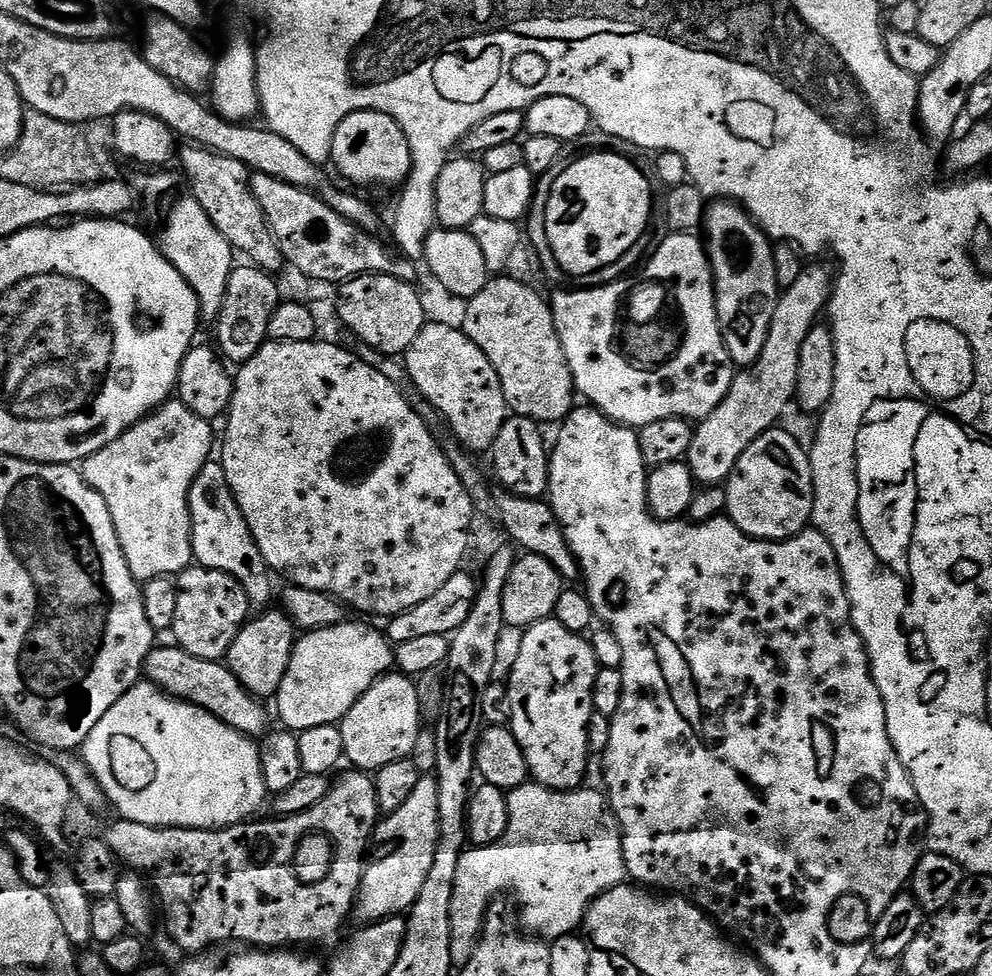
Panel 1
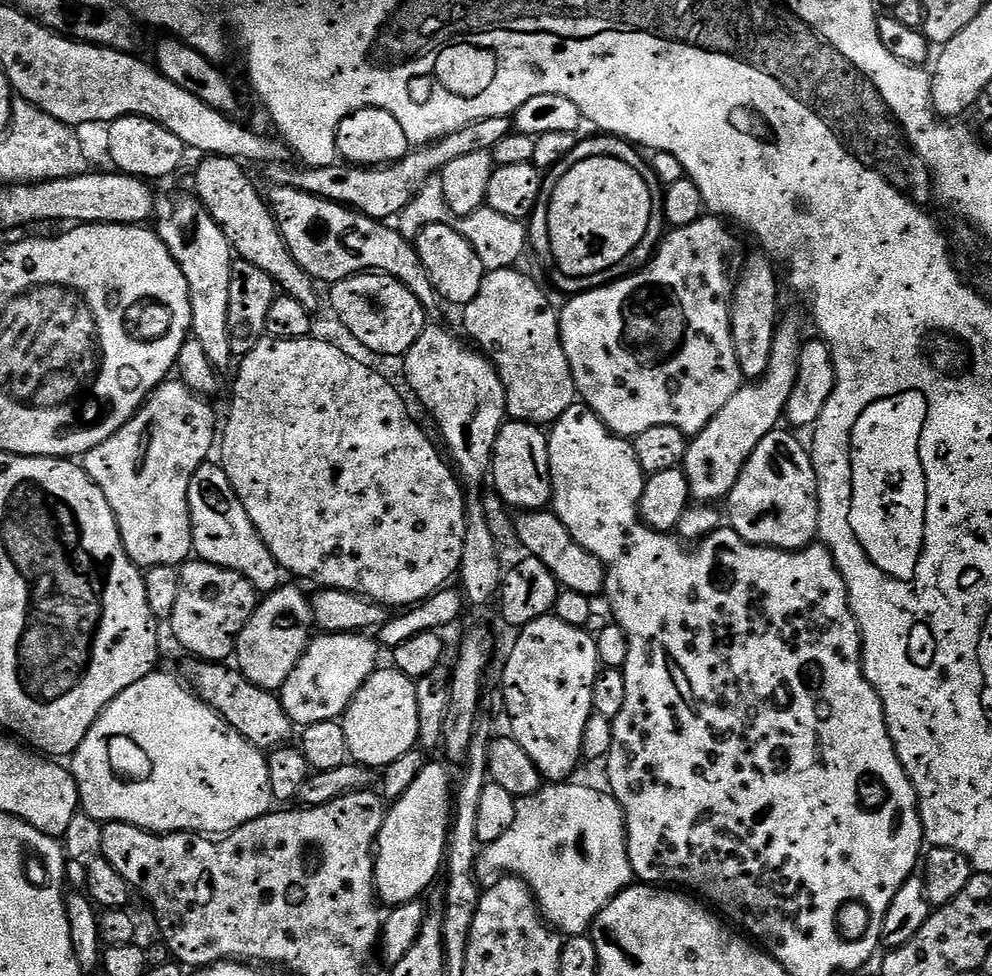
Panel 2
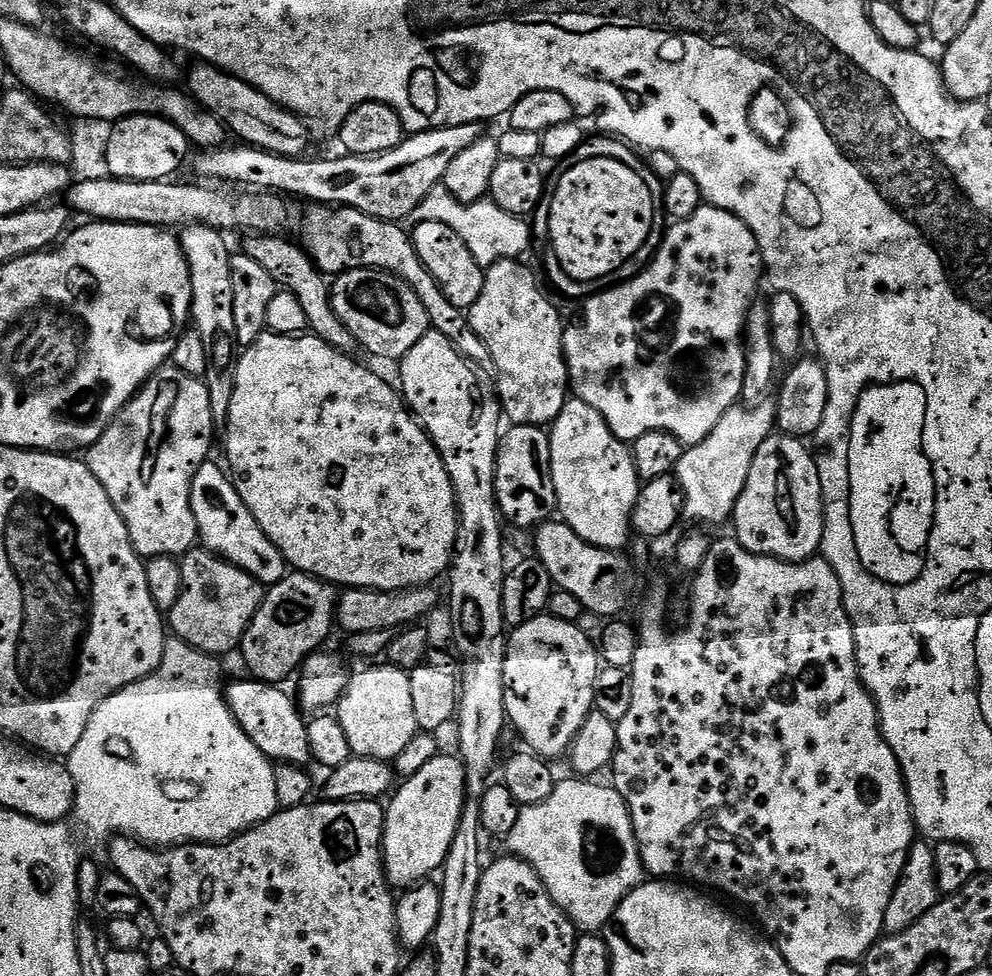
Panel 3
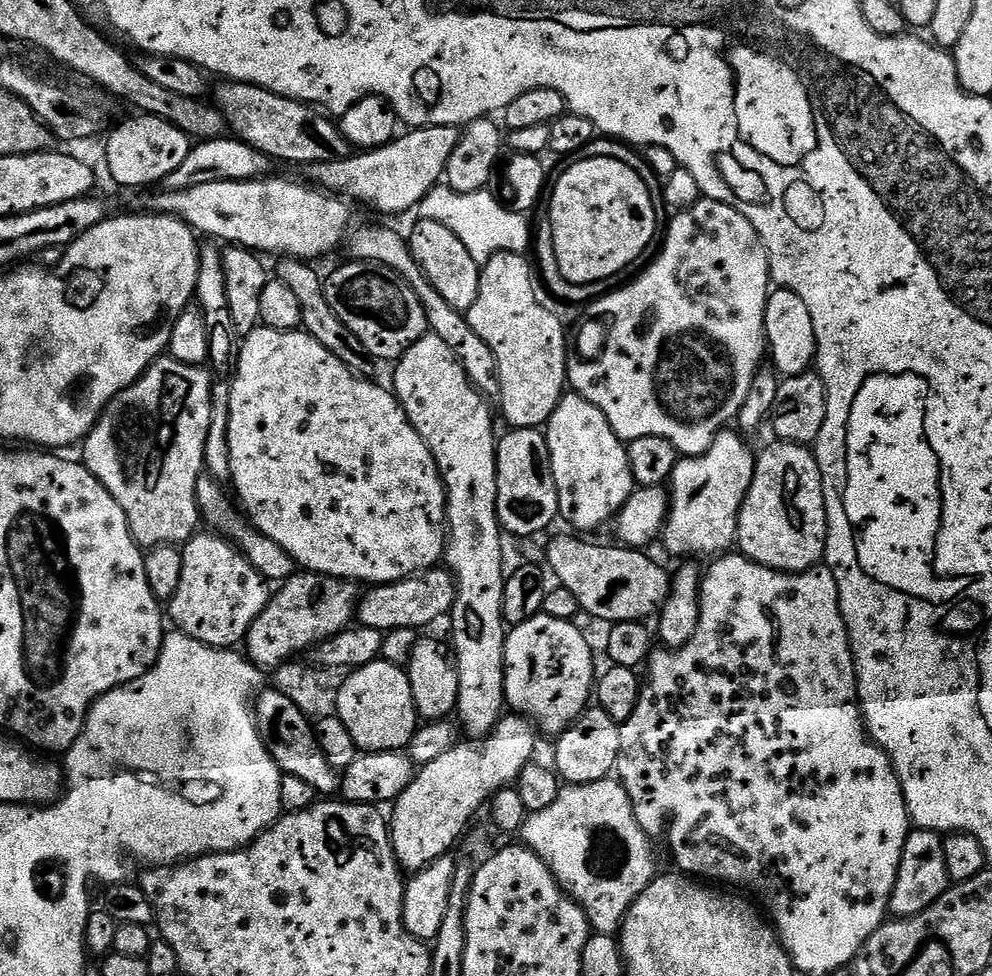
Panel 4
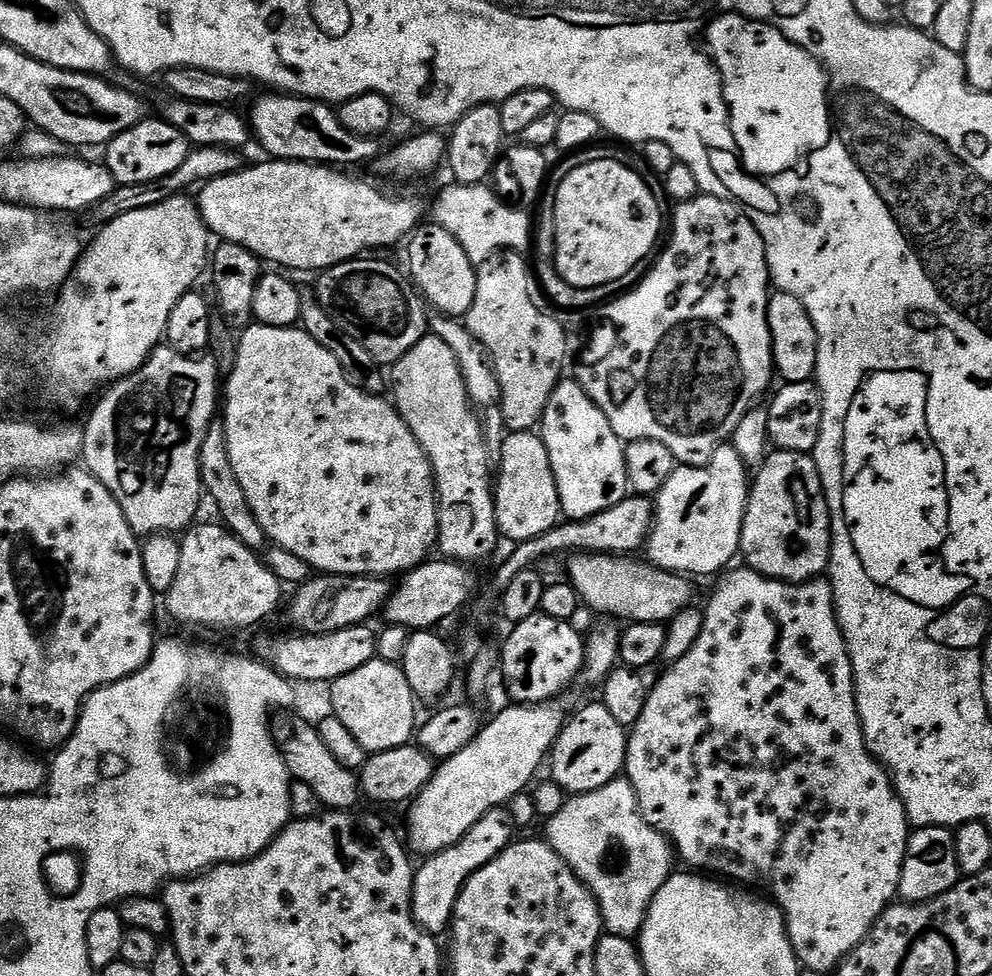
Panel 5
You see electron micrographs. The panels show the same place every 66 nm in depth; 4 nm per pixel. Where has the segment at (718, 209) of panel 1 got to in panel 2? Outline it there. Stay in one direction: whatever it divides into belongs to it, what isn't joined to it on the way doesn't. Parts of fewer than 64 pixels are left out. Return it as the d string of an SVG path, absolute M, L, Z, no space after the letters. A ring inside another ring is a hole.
M759 255L745 262L740 277L735 277L732 289L732 341L741 377L748 382L759 380L762 374L766 374L766 366L770 364L770 346L774 346L774 334L778 327L776 311L780 308L780 288L776 285L773 261L767 255Z

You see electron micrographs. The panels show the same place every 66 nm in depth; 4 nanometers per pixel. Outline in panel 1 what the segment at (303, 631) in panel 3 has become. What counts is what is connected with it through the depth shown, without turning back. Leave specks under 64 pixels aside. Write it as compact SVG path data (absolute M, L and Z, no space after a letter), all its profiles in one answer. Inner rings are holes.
M283 610L272 611L257 615L260 616L257 620L256 617L249 619L238 638L234 638L226 657L228 669L236 675L238 682L242 682L242 686L246 686L246 690L257 698L275 697L290 666L292 651L298 639L298 629L292 623L292 617Z

